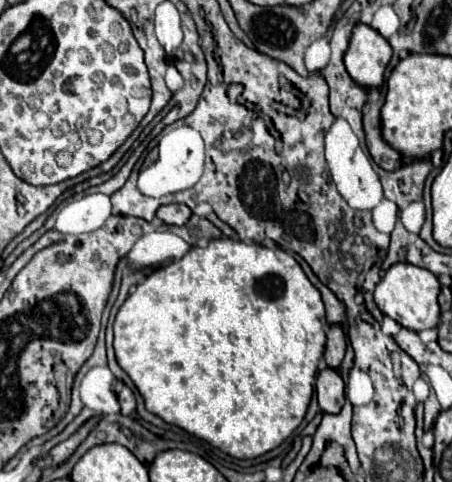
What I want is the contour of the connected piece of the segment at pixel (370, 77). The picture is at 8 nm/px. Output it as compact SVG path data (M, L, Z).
M356 25L344 53L344 65L352 81L360 87L382 87L384 69L392 57L388 41L368 25Z

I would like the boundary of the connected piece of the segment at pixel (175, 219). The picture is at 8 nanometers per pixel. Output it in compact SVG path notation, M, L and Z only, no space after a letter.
M164 205L156 213L166 225L186 225L192 211L186 205Z

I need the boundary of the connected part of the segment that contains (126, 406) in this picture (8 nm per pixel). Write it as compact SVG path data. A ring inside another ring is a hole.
M124 389L120 393L120 407L122 407L124 415L130 415L136 411L136 399L134 399L134 393L130 389Z

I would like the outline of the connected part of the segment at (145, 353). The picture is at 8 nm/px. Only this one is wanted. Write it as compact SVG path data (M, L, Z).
M212 239L208 243L192 247L180 261L174 261L166 267L156 269L152 275L146 277L146 281L142 281L136 287L136 291L124 301L124 305L116 315L114 349L116 349L118 365L130 375L140 395L144 397L146 409L150 413L158 415L166 423L178 425L184 431L208 441L210 445L218 447L230 457L254 459L258 455L264 455L266 451L276 449L302 423L308 403L312 399L318 363L324 353L324 343L326 343L324 323L326 323L324 303L320 299L318 289L308 281L302 267L288 251L284 249L272 251L272 249L266 249L264 245L232 241L232 239Z

